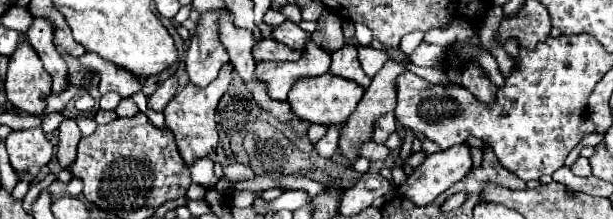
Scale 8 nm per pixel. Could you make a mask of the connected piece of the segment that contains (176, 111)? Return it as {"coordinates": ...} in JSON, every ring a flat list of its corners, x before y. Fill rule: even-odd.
{"coordinates":[[225,65,219,71,219,77,207,85,205,89,199,89,195,85,187,85,183,87,165,107,165,115,167,115,167,127,175,133,175,141,179,147,179,155,185,163,185,167,191,167,197,159,207,157,215,147,217,147,217,127,215,127,215,109,217,103,221,99,221,95,227,91,229,83,231,83,231,65]]}

